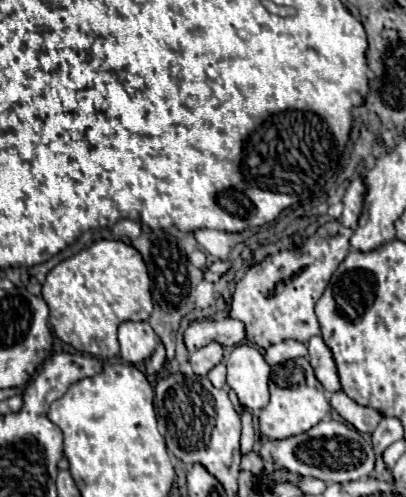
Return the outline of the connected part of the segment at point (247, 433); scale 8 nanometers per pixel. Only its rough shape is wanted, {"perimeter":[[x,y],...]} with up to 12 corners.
{"perimeter":[[242,408],[242,454],[252,450],[252,416]]}

